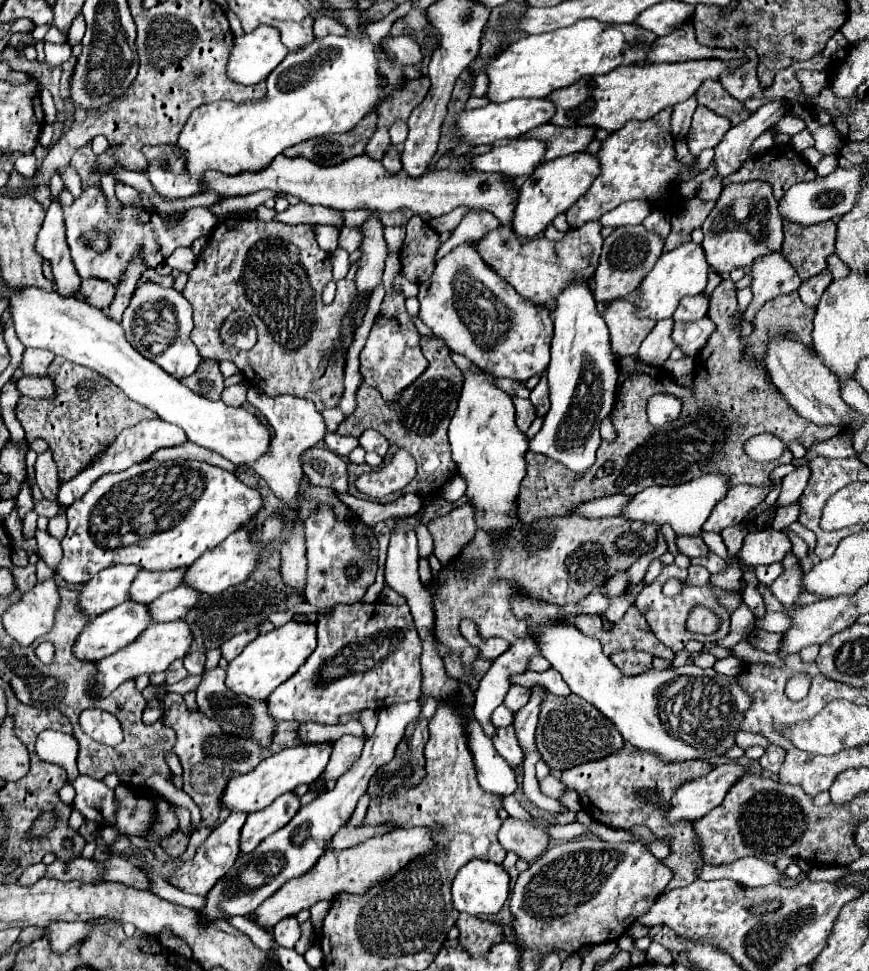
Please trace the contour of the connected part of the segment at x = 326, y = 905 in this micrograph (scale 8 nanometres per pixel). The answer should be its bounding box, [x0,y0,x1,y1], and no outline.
[309,902,331,934]

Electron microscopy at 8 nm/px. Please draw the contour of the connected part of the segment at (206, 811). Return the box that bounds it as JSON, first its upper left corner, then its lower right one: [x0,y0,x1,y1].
[163,694,301,826]

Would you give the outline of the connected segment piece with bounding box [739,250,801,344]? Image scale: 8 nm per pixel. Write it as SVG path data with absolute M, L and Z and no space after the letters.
M775 250L757 258L751 264L751 292L753 300L743 316L739 340L745 344L747 338L753 334L753 318L765 300L771 300L779 294L789 294L801 286L801 278L787 260L783 250Z

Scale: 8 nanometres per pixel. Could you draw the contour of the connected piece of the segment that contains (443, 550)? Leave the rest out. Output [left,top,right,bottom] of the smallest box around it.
[427,504,477,564]

